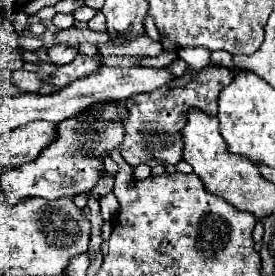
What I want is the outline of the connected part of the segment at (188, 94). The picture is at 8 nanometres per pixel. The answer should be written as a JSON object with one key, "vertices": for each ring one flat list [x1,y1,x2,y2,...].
{"vertices":[[206,66,200,74,194,76,190,84,184,88,170,88,162,86,154,92,148,94,138,94,130,96,126,100,126,108,130,108,130,116,126,118,126,136,120,148,122,158,134,168,138,164,178,164,182,160,182,140,180,140,180,130,182,124,186,122,186,112,190,108,200,108,206,110,206,114,216,114,218,108,218,96,226,84,230,84,232,72,224,66]]}

